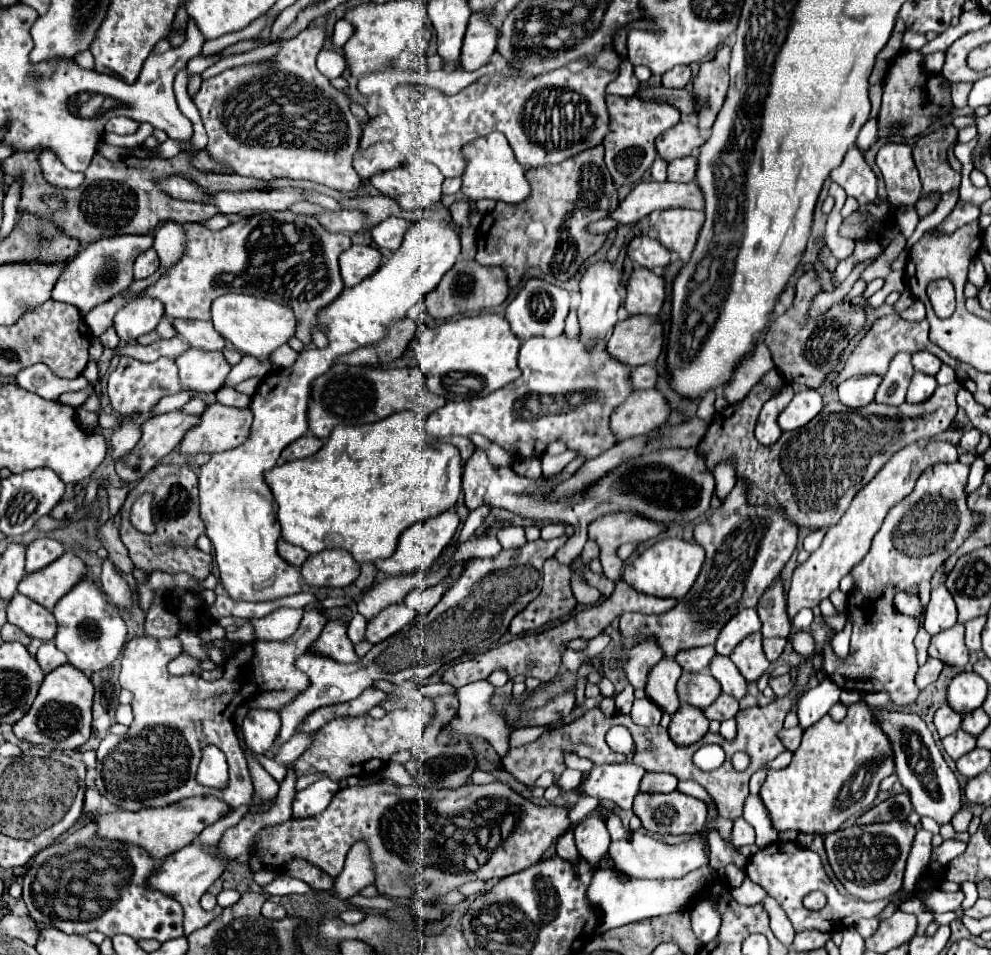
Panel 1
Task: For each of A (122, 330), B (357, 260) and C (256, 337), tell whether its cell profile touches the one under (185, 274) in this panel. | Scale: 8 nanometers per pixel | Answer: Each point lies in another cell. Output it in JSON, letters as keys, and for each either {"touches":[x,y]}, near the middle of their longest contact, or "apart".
{"A":{"touches":[138,297]},"B":{"touches":[339,264]},"C":{"touches":[259,297]}}

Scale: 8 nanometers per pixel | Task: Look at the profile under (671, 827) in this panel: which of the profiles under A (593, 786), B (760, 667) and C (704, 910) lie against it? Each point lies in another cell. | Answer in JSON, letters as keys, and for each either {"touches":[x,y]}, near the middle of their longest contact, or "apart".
{"A":{"touches":[633,798]},"B":"apart","C":"apart"}

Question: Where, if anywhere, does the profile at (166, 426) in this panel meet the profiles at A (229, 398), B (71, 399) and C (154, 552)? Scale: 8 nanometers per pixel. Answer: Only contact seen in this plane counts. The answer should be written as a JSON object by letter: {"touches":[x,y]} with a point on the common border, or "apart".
{"A":"apart","B":"apart","C":{"touches":[147,472]}}

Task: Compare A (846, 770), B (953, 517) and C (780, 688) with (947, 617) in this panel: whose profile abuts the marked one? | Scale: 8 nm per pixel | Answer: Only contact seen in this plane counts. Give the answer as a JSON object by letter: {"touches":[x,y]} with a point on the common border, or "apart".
{"A":"apart","B":{"touches":[928,599]},"C":"apart"}

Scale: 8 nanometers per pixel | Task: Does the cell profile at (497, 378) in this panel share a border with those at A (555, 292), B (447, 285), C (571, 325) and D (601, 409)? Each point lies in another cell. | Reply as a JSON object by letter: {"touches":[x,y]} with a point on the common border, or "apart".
{"A":{"touches":[512,329]},"B":{"touches":[481,311]},"C":"apart","D":{"touches":[518,368]}}

